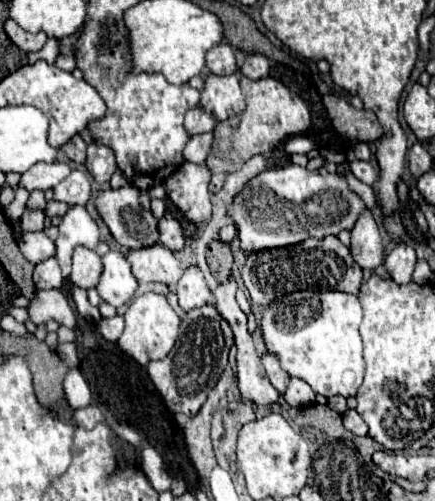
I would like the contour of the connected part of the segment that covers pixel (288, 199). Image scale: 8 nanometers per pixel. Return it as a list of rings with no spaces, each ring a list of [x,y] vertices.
[[[291,163],[265,169],[253,177],[243,191],[235,195],[227,215],[237,227],[239,249],[249,255],[265,249],[297,245],[309,237],[323,239],[327,235],[339,235],[341,229],[351,231],[365,209],[363,199],[349,189],[347,179],[341,173],[323,175]]]

